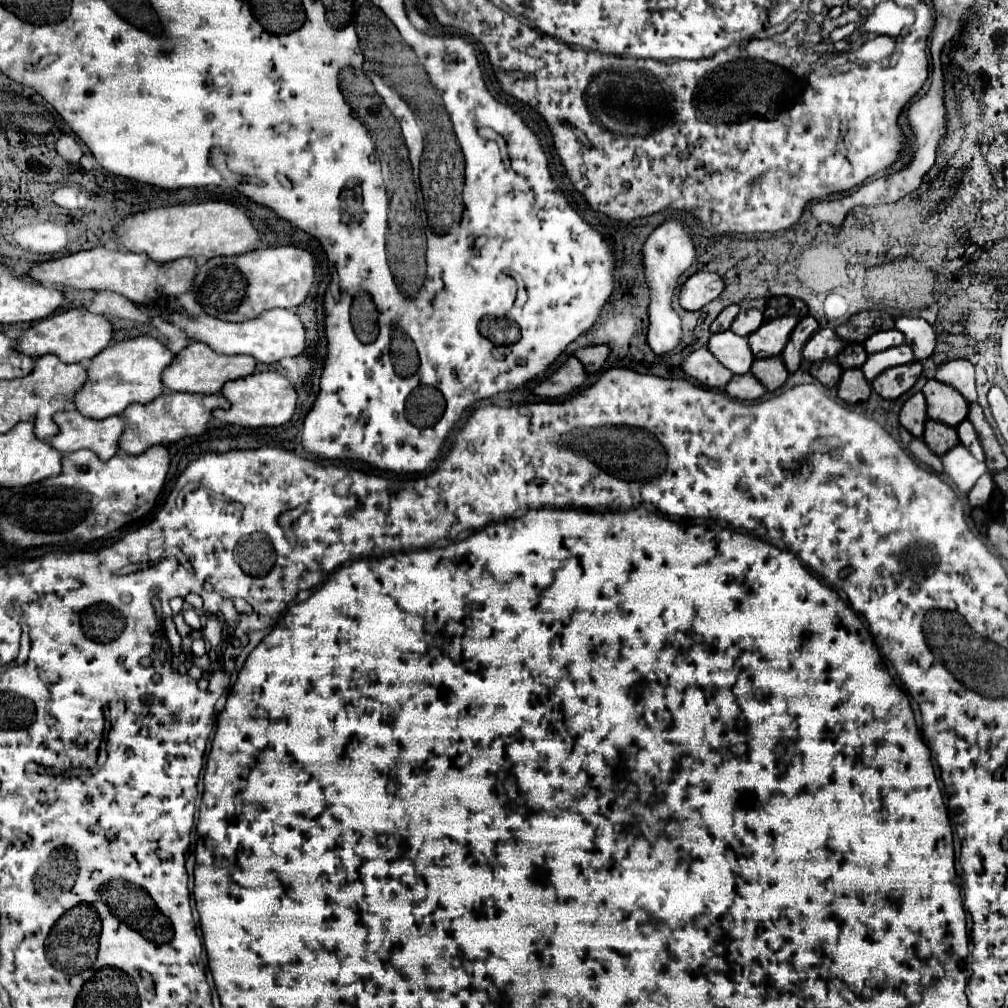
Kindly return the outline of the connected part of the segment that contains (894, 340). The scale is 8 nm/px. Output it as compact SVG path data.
M884 330L884 332L876 332L874 336L870 336L864 342L864 348L868 354L874 354L874 352L882 352L886 348L892 348L896 344L898 346L904 344L904 336L898 330Z

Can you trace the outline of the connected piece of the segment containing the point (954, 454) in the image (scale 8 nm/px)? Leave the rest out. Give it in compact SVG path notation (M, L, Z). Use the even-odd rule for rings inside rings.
M962 444L948 450L942 456L942 464L944 472L952 478L952 482L958 486L960 492L970 492L976 480L986 472L986 466L978 462Z

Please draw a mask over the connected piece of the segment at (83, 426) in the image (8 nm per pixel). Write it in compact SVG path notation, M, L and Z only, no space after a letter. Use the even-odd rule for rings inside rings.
M64 410L54 416L54 422L60 430L50 444L62 454L86 448L96 452L100 460L110 460L118 452L118 438L124 430L124 420L120 416L94 420L82 416L78 410Z

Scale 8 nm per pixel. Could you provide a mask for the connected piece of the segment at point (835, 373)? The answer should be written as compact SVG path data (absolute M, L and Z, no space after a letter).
M830 360L830 362L814 362L810 366L810 374L818 382L822 382L826 388L834 388L838 384L840 376L842 376L842 368L834 360Z

